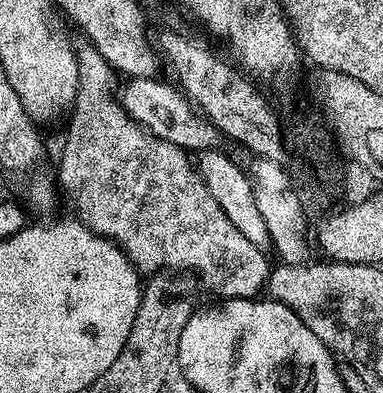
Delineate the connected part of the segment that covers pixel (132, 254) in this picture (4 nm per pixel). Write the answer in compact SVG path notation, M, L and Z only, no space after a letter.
M84 41L79 44L76 51L76 60L78 61L78 77L76 85L76 98L74 106L76 112L72 115L72 124L68 127L68 136L64 139L64 152L60 155L60 179L58 178L59 190L68 198L68 203L73 207L75 218L84 223L96 235L101 235L104 239L110 239L116 246L121 247L126 253L126 257L136 266L137 271L141 273L191 273L208 291L213 291L216 297L221 300L226 299L251 299L259 296L268 282L268 273L270 270L270 262L264 256L265 252L259 247L250 245L250 241L246 241L246 237L242 237L242 233L238 233L238 229L234 229L234 225L230 225L230 217L226 217L226 213L222 213L222 209L218 205L218 201L214 201L214 197L206 189L204 183L198 178L197 172L194 170L192 163L186 151L180 147L174 146L170 141L160 140L158 137L151 135L149 131L145 131L139 123L129 117L120 106L117 96L112 95L112 78L114 72L112 66L108 64L102 57L102 53L98 53L98 49L91 43Z

